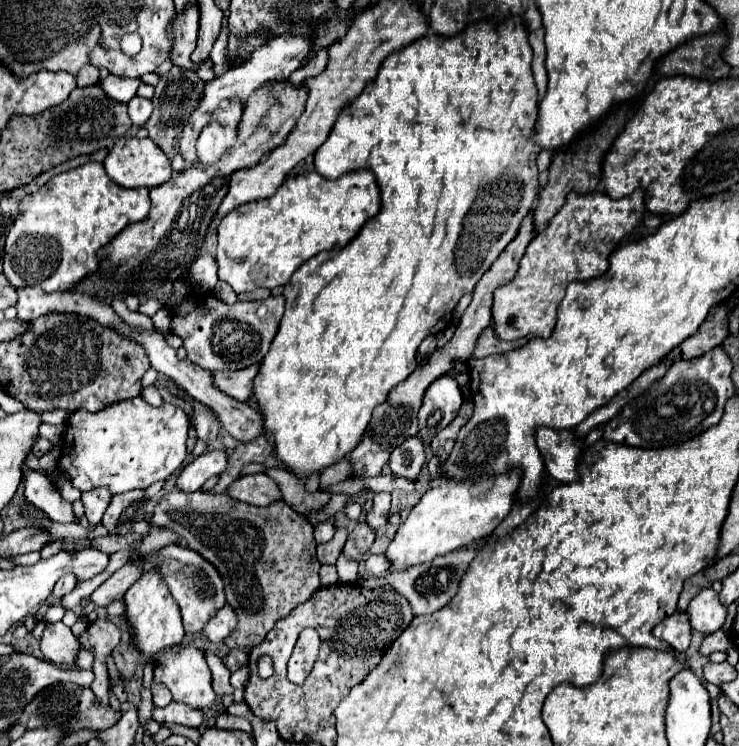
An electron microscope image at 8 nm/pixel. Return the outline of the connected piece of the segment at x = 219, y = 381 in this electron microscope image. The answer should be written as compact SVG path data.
M250 365L240 371L216 371L212 373L212 383L228 397L236 401L248 401L252 379L256 377L256 373L258 373L258 365Z

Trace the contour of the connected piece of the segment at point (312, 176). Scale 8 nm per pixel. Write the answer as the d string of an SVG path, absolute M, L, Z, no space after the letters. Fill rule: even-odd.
M316 171L306 175L288 177L278 191L260 201L244 203L236 209L232 209L218 225L218 249L216 249L216 263L218 263L218 277L236 293L254 291L258 287L274 289L278 285L286 285L292 277L292 273L312 259L320 251L338 249L344 247L358 231L360 227L372 219L380 209L380 193L378 183L370 171L356 171L342 175L340 179L326 179L318 175Z

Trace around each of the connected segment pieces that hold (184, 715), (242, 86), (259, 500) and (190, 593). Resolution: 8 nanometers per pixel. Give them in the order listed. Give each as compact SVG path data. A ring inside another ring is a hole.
M170 703L168 707L162 707L162 709L154 705L152 719L158 721L160 725L164 725L164 723L180 723L180 725L198 729L204 723L204 713L202 711L192 711L188 705Z
M280 35L280 37L274 37L270 43L266 43L264 47L256 49L246 59L246 63L242 63L238 67L232 67L228 73L224 73L224 75L216 77L214 81L210 81L206 85L206 89L204 89L204 99L200 101L198 109L188 119L188 123L184 127L184 133L182 133L182 139L180 139L180 153L182 153L184 161L188 165L198 161L198 157L196 157L196 141L198 141L200 131L208 125L208 121L212 117L212 111L216 111L216 107L220 107L228 99L230 101L238 99L240 105L246 105L248 97L254 91L258 91L260 87L266 87L266 85L276 83L276 81L286 81L290 77L290 73L296 71L300 67L300 63L308 57L308 51L310 51L310 43L308 43L308 39L304 39L304 35Z
M254 473L254 475L244 475L236 479L236 483L232 483L224 491L224 495L248 505L258 505L258 507L270 505L276 499L282 499L278 485L266 473Z
M178 543L164 545L154 555L142 555L136 557L142 563L142 571L156 571L160 573L160 579L168 585L174 601L178 603L182 611L182 621L186 633L198 633L204 629L204 625L226 605L226 593L224 593L224 581L218 573L218 569L206 561L198 551L192 551L190 547L182 547Z

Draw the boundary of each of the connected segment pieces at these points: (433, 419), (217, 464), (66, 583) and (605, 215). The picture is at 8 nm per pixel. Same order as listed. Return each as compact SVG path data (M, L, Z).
M450 375L438 377L424 395L424 403L418 413L420 419L418 435L426 443L430 443L434 435L456 417L460 405L462 405L462 393L458 383Z
M210 451L196 457L176 479L176 489L182 493L198 491L210 477L218 477L226 469L226 459L226 451Z
M66 575L64 579L60 579L56 585L54 585L54 597L64 597L68 593L72 593L76 587L76 579L72 579L72 575Z
M636 189L632 195L622 197L622 199L612 199L610 195L602 193L602 191L594 191L588 195L568 195L564 207L556 213L556 219L552 219L552 223L548 225L548 231L540 231L540 235L536 235L530 245L526 247L526 253L520 261L520 269L514 277L512 283L502 285L496 289L494 293L494 331L500 339L506 341L514 341L520 337L550 337L554 327L556 327L556 319L558 319L558 307L560 301L564 299L566 293L566 285L570 281L590 281L596 279L600 275L604 275L604 271L608 269L608 257L610 253L616 249L616 245L622 241L622 237L630 231L634 231L646 213L646 205L644 205L644 189Z

